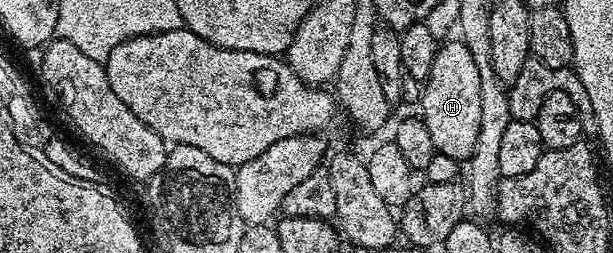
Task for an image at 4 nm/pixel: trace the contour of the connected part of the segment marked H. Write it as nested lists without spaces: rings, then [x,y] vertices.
[[[451,39],[440,44],[433,59],[433,71],[429,71],[427,80],[422,82],[422,107],[421,116],[425,127],[429,127],[436,153],[449,155],[449,159],[460,163],[470,159],[473,147],[477,147],[477,131],[481,131],[481,75],[477,75],[477,63],[473,63],[473,55],[469,55],[469,47],[465,47],[462,40]]]

